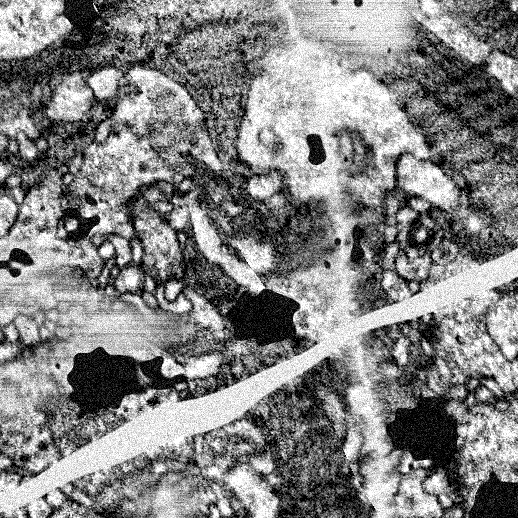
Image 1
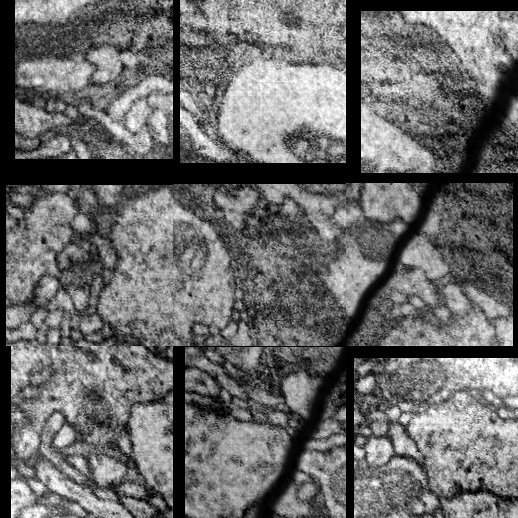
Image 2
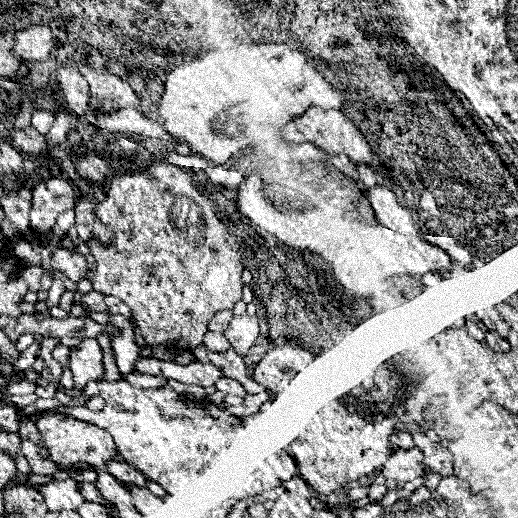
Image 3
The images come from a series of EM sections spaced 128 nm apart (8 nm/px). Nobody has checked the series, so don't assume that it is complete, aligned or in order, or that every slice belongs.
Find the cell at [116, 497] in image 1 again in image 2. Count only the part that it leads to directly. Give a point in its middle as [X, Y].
[93, 383]

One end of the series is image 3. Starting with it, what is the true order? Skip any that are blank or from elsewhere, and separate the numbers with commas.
3, 2, 1

